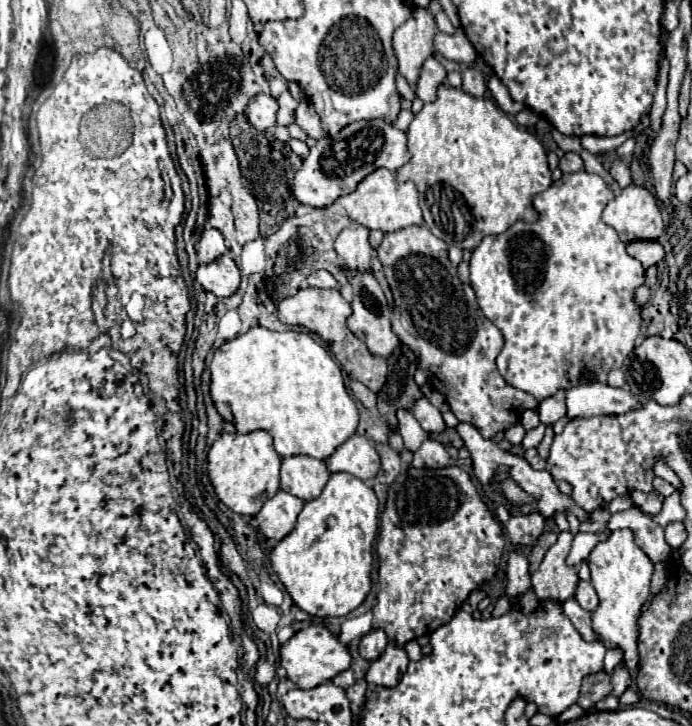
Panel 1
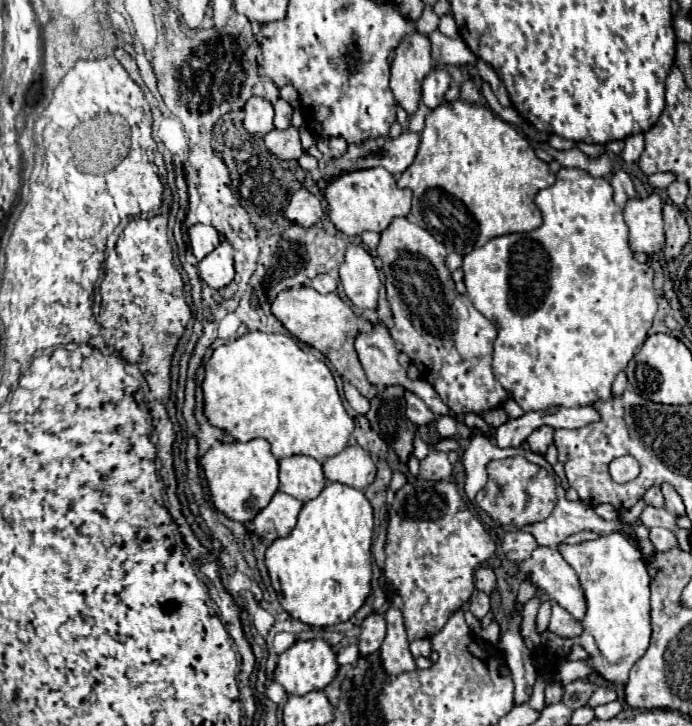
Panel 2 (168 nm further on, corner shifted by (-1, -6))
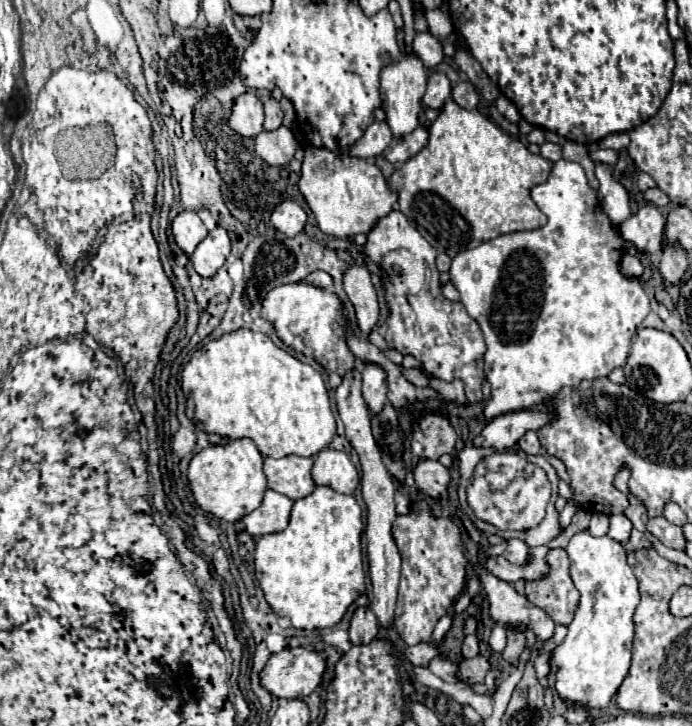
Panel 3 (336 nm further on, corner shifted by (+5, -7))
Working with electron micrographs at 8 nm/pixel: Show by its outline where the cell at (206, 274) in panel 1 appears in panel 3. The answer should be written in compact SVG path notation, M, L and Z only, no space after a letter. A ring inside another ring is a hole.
M216 227L196 247L190 261L200 277L214 277L218 269L224 265L228 255L230 255L230 237L222 227Z

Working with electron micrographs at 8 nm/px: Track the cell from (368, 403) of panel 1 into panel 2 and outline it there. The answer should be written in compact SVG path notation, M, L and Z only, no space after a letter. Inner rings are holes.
M344 382L344 396L346 396L348 404L350 404L358 414L366 414L366 410L370 408L370 402L368 402L350 382Z

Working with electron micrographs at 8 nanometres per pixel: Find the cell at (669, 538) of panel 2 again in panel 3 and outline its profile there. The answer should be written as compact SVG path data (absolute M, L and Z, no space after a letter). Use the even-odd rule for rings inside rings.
M634 529L634 531L632 531L632 537L630 537L628 545L626 545L626 551L628 551L628 549L630 549L630 551L632 551L632 549L646 549L646 547L652 547L652 543L646 539L646 533Z

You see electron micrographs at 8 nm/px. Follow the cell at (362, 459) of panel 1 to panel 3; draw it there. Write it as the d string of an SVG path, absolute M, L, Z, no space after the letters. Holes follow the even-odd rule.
M324 449L314 457L312 477L316 485L332 487L338 493L352 495L360 483L358 469L344 451Z

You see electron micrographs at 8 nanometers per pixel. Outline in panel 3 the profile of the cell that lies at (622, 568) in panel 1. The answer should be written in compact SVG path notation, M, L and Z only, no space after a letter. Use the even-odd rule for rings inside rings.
M588 531L576 533L568 547L566 553L570 557L570 577L580 591L580 603L574 613L574 619L568 627L566 639L554 647L552 659L558 665L558 679L556 679L556 691L560 697L578 703L582 707L592 707L592 709L602 709L610 703L618 687L622 685L624 677L628 675L630 661L632 661L632 651L634 651L634 611L640 603L640 591L638 591L638 579L634 571L630 569L626 561L626 549L610 539L608 535L604 537L592 537Z

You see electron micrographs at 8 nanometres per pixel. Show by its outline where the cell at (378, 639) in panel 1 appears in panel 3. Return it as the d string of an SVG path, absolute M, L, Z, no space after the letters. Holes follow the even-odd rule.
M368 607L356 609L348 633L350 633L350 643L352 645L366 645L366 643L374 641L376 635L378 635L376 615Z

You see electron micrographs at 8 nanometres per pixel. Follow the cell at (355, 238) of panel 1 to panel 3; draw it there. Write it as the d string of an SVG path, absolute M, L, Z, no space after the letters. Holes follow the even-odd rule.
M350 265L344 271L344 291L350 299L350 303L356 309L356 321L358 327L362 331L362 335L366 337L378 321L380 309L378 309L378 297L370 279L370 273L364 265Z

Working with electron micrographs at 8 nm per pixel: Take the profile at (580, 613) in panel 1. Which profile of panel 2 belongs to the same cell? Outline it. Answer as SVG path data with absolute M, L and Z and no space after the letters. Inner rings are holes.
M552 602L552 616L550 616L550 630L562 638L574 638L582 634L580 622L576 622L562 606Z

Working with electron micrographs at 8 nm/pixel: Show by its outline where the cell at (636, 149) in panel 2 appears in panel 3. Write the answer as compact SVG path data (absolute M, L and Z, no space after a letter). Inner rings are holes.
M598 149L598 151L592 151L590 157L592 157L592 161L606 161L608 165L616 165L620 153L612 151L612 149Z

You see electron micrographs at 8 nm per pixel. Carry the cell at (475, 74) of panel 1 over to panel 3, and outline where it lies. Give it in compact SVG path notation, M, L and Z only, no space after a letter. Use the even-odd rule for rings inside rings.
M458 81L452 89L452 99L464 107L464 109L474 109L478 105L478 91L470 81Z

